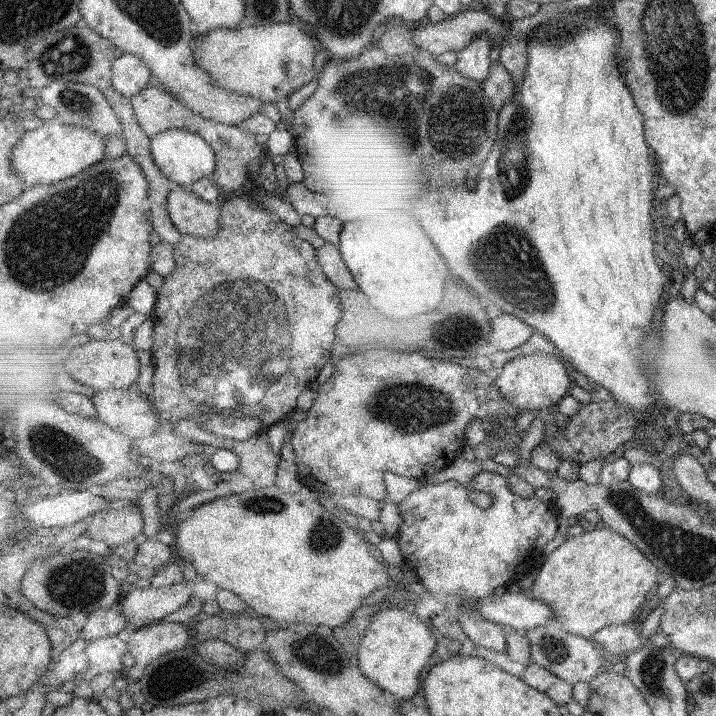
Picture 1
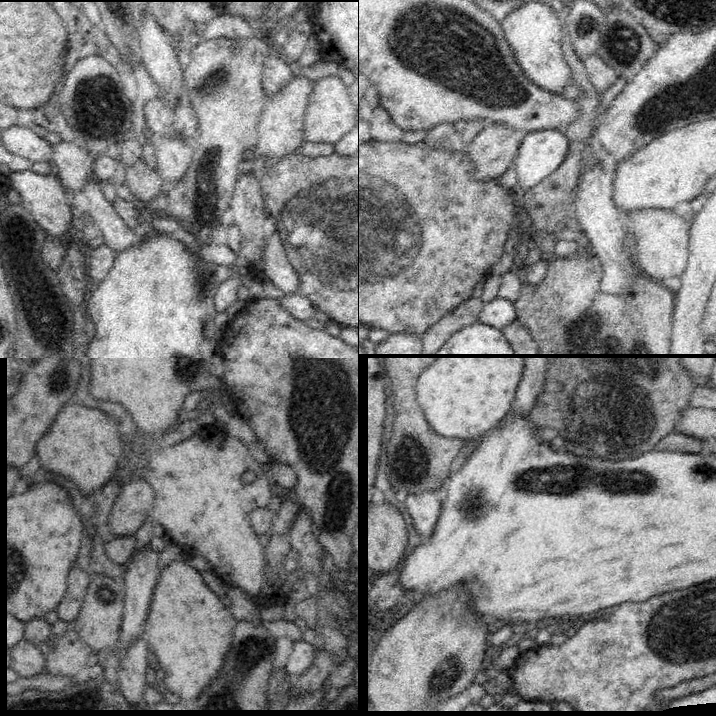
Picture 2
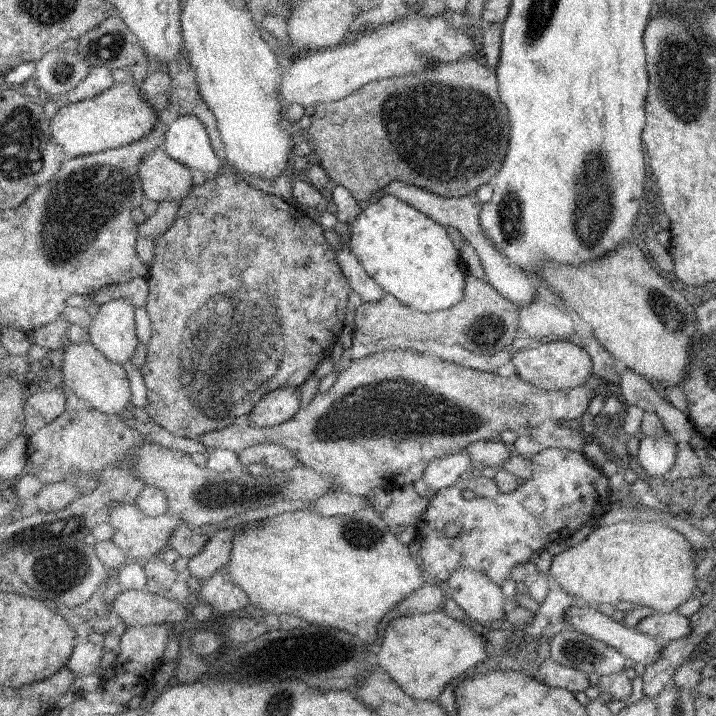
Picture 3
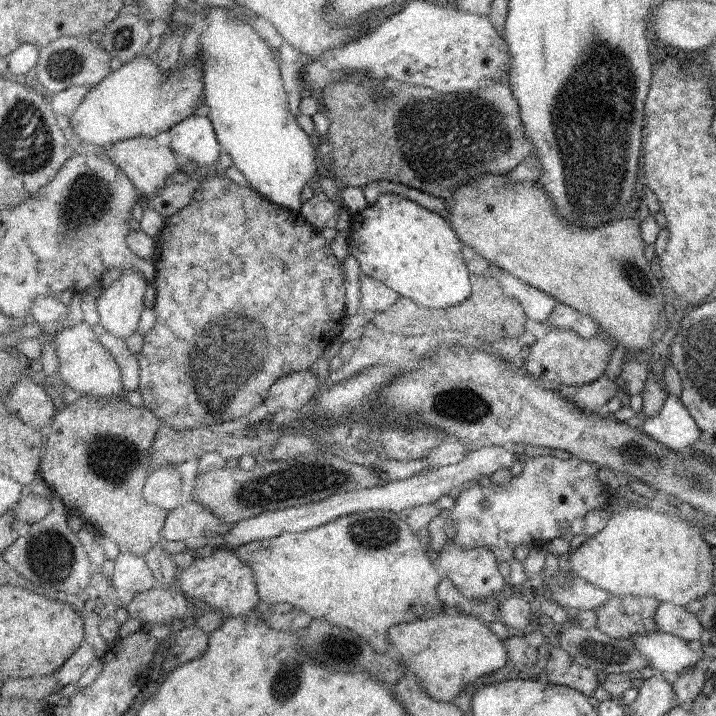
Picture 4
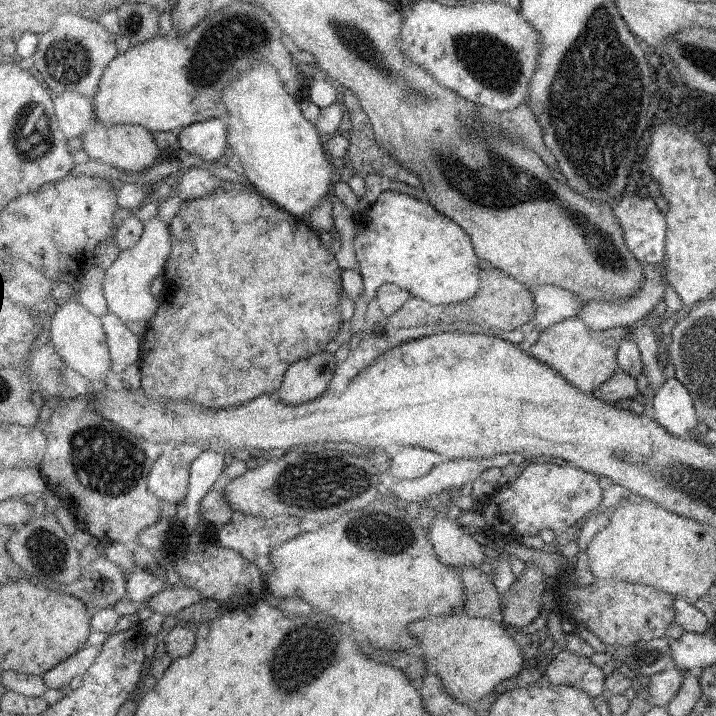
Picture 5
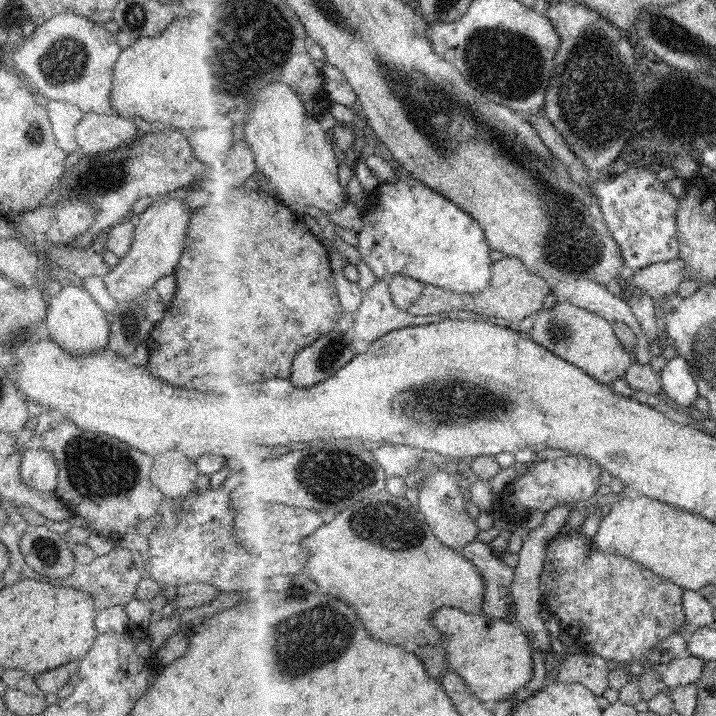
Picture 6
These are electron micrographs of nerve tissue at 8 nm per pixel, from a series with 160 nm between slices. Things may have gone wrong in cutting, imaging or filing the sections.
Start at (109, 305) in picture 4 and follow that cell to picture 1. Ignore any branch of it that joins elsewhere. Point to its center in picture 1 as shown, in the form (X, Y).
(105, 365)

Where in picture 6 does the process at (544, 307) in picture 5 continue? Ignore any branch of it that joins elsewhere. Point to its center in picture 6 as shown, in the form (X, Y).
(590, 296)

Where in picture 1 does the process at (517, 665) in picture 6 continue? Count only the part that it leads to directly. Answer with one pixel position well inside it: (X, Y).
(397, 646)

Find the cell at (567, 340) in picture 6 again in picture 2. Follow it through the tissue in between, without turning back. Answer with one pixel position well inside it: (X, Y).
(383, 537)

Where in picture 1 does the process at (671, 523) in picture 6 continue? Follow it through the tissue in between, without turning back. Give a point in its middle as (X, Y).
(596, 580)

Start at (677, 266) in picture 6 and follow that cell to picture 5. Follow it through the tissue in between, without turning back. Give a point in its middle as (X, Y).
(600, 316)

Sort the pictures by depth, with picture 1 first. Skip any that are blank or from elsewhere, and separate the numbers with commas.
1, 2, 3, 4, 5, 6

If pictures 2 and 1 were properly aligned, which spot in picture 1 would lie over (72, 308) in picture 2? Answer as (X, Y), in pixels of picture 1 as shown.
(265, 633)

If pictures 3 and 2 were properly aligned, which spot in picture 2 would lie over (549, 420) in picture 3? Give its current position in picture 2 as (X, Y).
(331, 549)

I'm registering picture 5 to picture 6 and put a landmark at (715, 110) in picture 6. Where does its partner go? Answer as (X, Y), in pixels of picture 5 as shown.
(715, 115)

